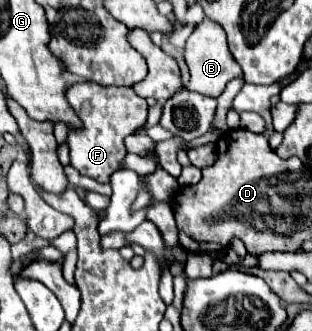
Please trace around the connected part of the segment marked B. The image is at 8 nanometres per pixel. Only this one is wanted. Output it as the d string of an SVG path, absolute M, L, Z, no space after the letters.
M205 19L195 27L195 31L191 33L191 37L185 43L185 53L183 55L185 55L185 63L189 67L189 75L191 75L189 85L187 85L187 89L191 89L191 91L197 91L201 95L217 99L231 79L235 79L235 77L243 79L241 67L235 63L235 59L231 57L231 53L227 49L225 33L215 21Z

